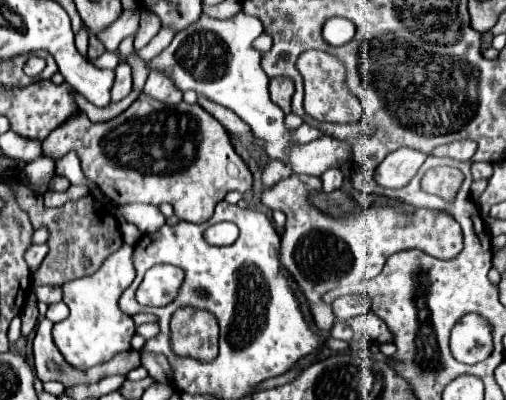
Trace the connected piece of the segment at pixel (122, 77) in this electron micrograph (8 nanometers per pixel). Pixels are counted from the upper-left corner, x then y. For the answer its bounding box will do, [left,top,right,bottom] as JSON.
[110,63,132,103]

